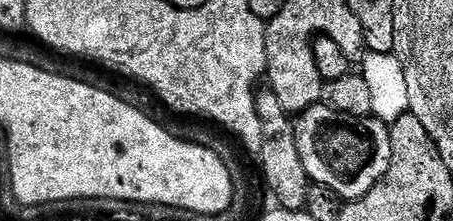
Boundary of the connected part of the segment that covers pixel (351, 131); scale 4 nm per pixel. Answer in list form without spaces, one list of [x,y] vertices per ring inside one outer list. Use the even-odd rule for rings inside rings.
[[[318,102],[312,108],[307,108],[299,117],[294,117],[295,137],[297,146],[301,150],[301,158],[305,162],[307,176],[315,184],[328,187],[329,190],[335,191],[344,201],[350,202],[359,200],[389,170],[391,161],[391,130],[390,127],[382,120],[376,119],[375,116],[350,116],[344,112],[328,106],[325,102]]]

